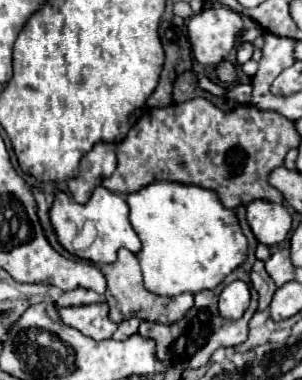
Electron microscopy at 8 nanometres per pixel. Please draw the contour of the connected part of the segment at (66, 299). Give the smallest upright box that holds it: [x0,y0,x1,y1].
[57,288,101,308]

